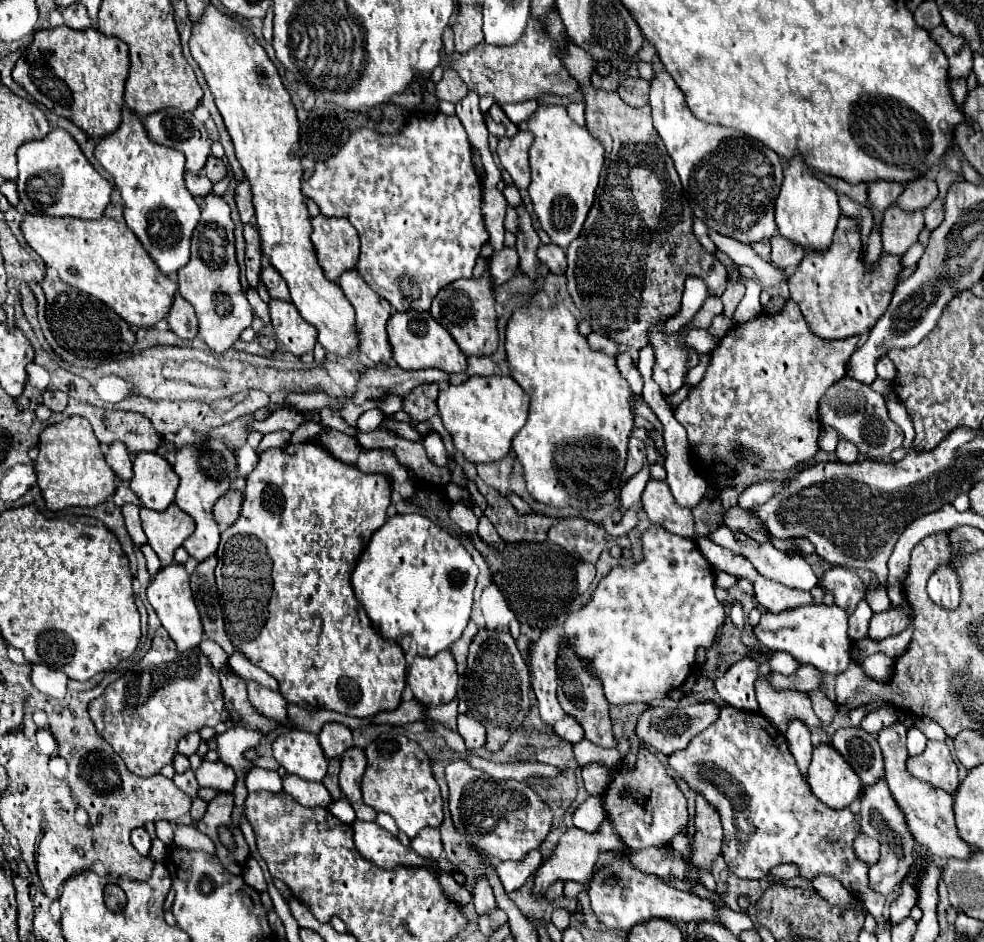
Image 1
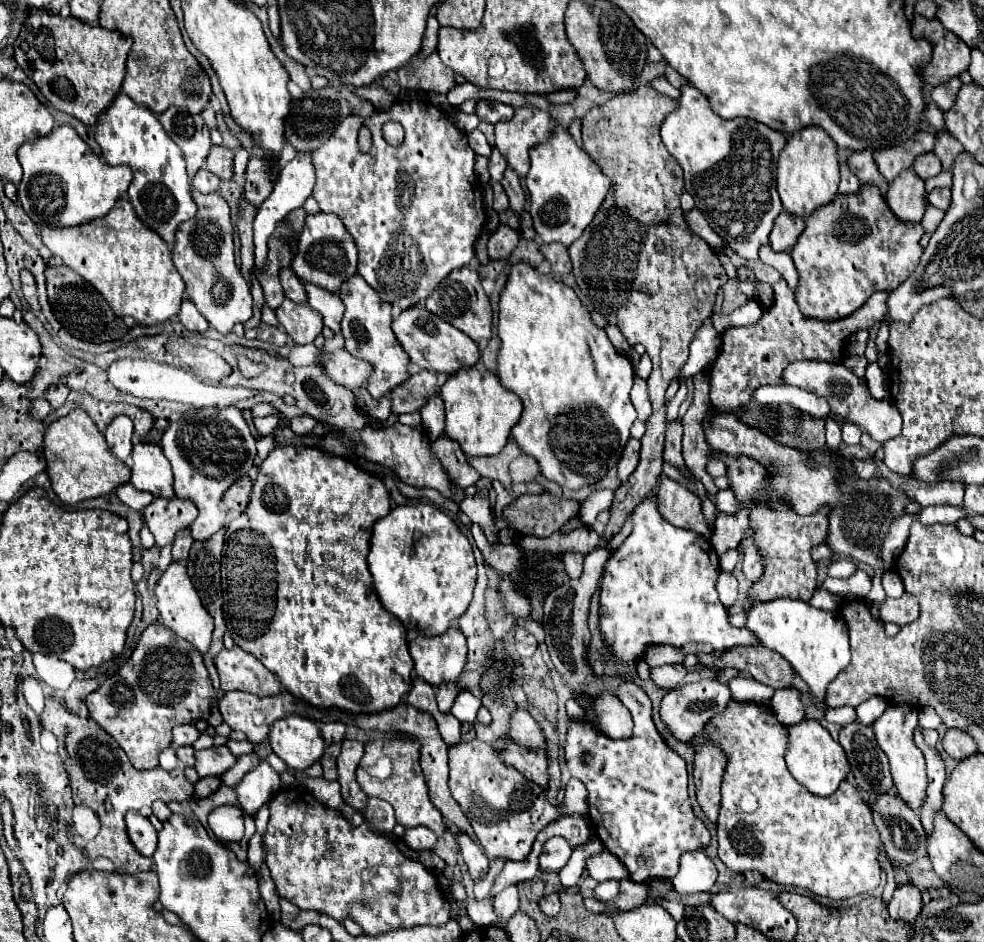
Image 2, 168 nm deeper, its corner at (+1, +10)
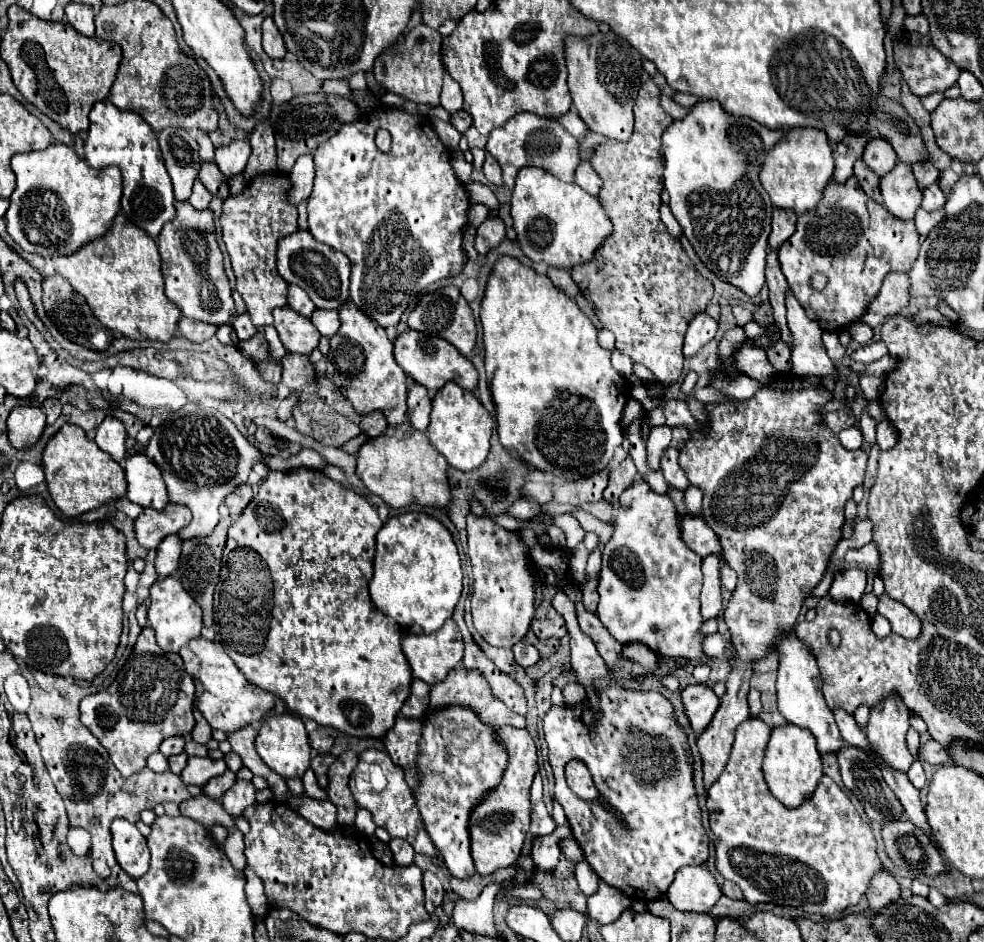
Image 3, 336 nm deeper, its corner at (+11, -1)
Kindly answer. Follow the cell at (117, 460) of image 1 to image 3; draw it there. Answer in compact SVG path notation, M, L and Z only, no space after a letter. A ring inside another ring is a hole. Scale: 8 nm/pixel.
M105 417L103 423L97 427L97 437L95 443L107 451L117 463L123 461L125 457L125 427L119 419L115 417Z

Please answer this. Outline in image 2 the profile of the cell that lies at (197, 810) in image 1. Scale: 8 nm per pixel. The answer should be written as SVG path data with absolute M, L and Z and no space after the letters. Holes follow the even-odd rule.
M217 776L201 778L201 780L195 784L195 796L205 798L205 796L213 794L213 792L215 792L215 790L217 790L221 784L223 784L223 782L221 782L221 778L217 778Z

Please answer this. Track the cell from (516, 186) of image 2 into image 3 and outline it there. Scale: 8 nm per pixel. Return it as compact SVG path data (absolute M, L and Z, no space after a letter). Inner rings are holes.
M487 153L487 159L485 159L485 165L483 165L483 173L487 177L489 183L493 183L495 187L503 187L503 179L501 179L501 167L499 163Z

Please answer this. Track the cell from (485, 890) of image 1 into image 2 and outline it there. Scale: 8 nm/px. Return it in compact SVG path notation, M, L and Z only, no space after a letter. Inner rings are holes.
M459 832L457 842L459 842L459 854L463 856L463 860L467 864L469 876L473 880L483 878L487 874L487 870L489 870L489 858L485 856L485 852L465 832Z

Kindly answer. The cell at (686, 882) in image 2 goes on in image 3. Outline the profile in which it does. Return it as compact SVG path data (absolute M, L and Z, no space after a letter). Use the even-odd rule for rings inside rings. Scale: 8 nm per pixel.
M685 866L677 871L664 897L675 909L709 913L721 897L721 889L705 867Z

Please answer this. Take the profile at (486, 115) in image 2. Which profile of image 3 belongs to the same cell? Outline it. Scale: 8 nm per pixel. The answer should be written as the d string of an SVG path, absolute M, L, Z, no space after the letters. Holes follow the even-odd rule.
M459 111L459 113L451 115L451 125L453 125L457 131L465 133L465 131L473 125L473 121L471 121L471 115L469 115L467 111Z

